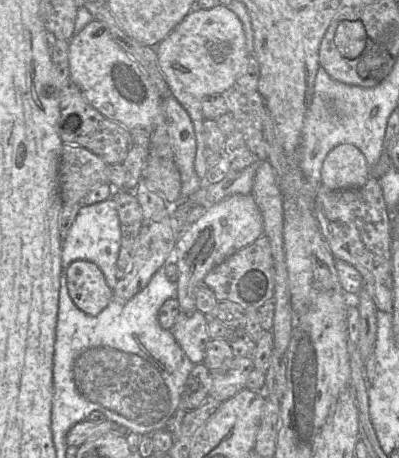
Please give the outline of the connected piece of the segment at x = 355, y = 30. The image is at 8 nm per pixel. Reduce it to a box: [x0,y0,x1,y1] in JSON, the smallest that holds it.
[334,20,366,59]

